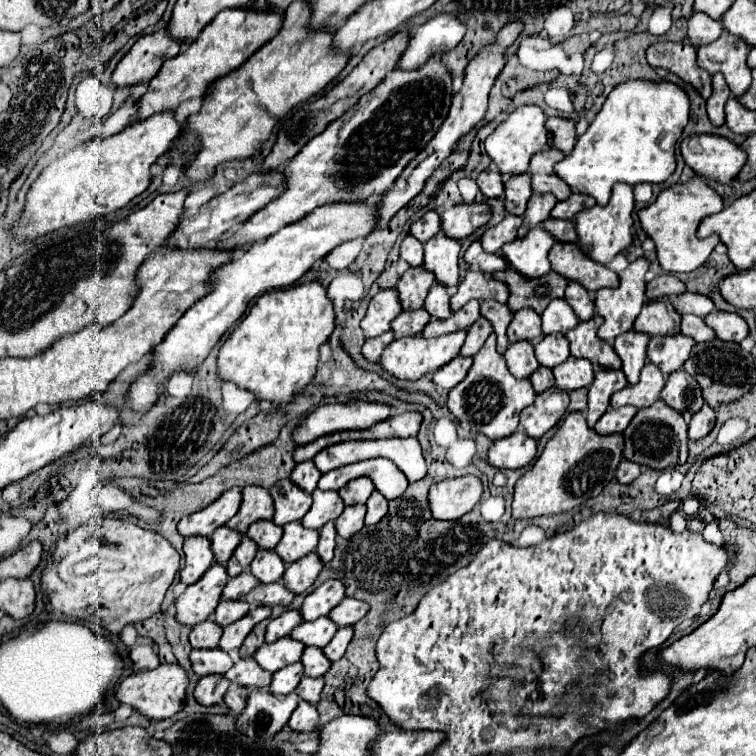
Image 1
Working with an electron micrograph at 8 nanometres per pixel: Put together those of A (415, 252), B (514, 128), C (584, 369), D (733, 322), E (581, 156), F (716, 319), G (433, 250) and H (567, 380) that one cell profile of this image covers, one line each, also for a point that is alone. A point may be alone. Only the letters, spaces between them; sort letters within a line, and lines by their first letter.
A
B
C H
D F
E
G

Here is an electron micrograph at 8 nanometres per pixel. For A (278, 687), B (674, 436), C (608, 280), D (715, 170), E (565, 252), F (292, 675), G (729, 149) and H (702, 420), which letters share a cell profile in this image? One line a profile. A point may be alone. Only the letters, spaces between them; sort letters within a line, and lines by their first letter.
A F
B
C E
D G
H

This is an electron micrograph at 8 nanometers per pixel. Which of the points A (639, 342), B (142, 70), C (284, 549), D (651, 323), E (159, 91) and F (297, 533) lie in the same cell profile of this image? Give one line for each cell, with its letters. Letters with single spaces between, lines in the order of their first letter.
A
B
C F
D
E

